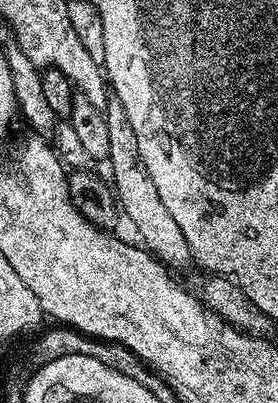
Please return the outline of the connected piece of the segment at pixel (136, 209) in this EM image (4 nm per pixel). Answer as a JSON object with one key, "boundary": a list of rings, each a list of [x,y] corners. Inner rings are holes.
{"boundary":[[[113,93],[107,94],[106,120],[108,121],[108,153],[110,158],[109,178],[112,180],[112,190],[121,214],[130,218],[132,226],[138,230],[141,246],[145,247],[159,263],[167,268],[182,267],[191,262],[190,246],[184,241],[184,233],[180,233],[180,225],[172,218],[172,213],[160,201],[160,193],[152,177],[148,177],[148,169],[144,165],[144,157],[140,157],[140,145],[136,145],[136,132],[128,121],[128,113],[124,113],[124,105],[120,105],[120,97]]]}

